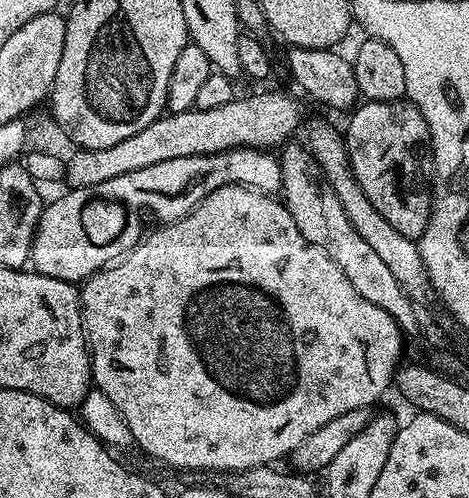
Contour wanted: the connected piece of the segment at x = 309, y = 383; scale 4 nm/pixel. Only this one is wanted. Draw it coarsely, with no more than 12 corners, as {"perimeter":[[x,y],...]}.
{"perimeter":[[223,185],[79,286],[172,469],[280,463],[405,334]]}

